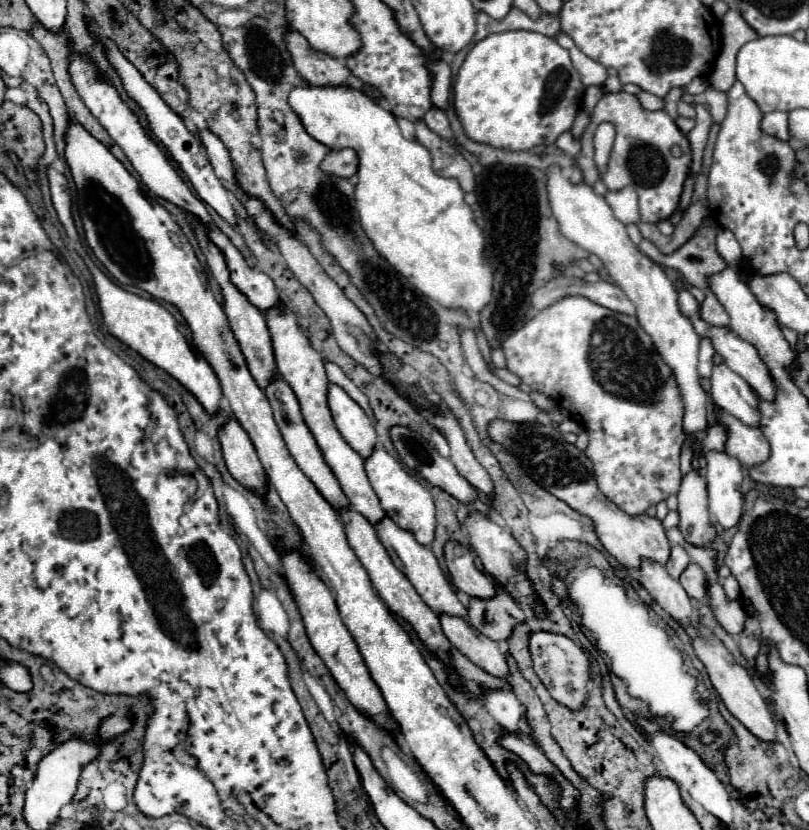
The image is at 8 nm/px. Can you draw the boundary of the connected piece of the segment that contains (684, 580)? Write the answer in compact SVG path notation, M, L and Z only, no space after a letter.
M695 563L687 565L687 569L679 577L679 583L683 585L683 589L687 591L689 597L693 597L693 599L705 599L705 595L707 595L705 571L701 571L701 567L697 567Z

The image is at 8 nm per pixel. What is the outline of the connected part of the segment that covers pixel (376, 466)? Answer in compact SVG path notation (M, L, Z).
M375 447L373 455L365 461L365 471L367 471L371 487L381 499L385 513L395 521L395 525L405 531L411 531L421 545L431 545L435 539L435 527L437 527L435 505L433 505L431 493L419 481L415 481L401 467L401 463L395 461L383 447Z

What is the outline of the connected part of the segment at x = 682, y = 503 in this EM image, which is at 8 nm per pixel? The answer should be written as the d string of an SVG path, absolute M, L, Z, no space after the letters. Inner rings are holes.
M701 457L701 471L689 471L683 477L679 491L679 515L681 515L679 529L685 541L693 545L707 545L717 535L707 509L707 483L703 475L705 461Z

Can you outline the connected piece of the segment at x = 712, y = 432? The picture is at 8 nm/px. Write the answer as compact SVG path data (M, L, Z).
M719 423L711 425L709 431L707 431L707 437L703 439L703 453L705 451L725 451L725 439L727 439L727 431L725 427L721 427Z

